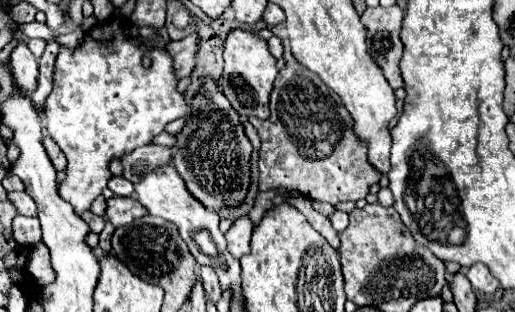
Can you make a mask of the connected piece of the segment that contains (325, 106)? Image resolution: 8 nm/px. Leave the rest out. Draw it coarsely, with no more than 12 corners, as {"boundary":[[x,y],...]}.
{"boundary":[[285,68],[261,138],[259,190],[337,206],[381,174],[341,98]]}

